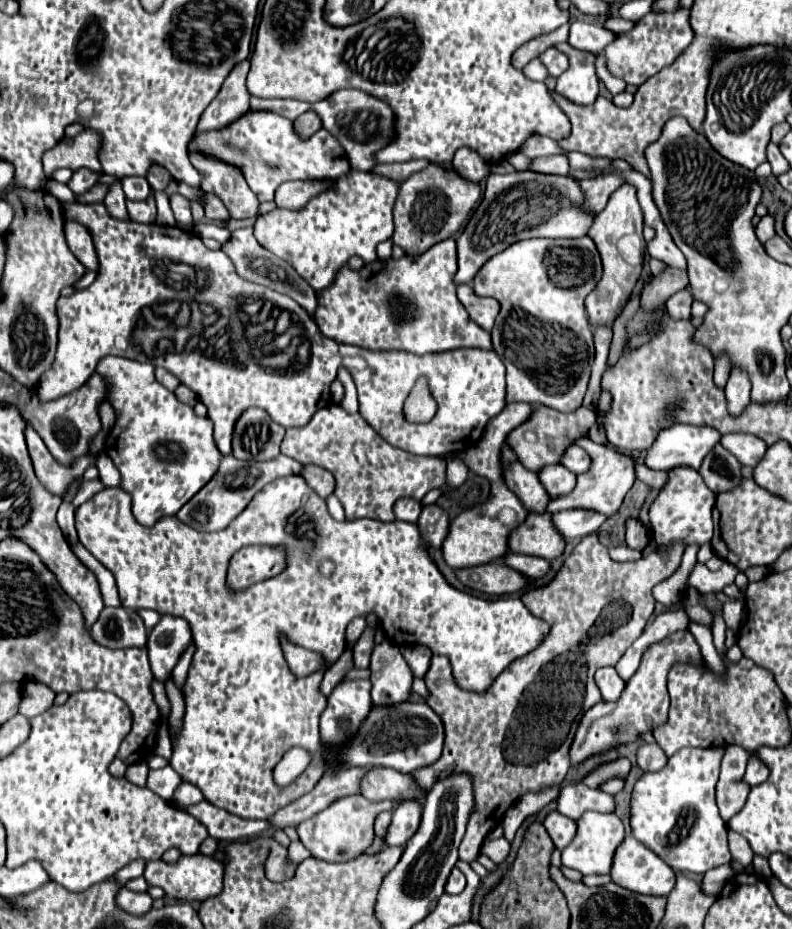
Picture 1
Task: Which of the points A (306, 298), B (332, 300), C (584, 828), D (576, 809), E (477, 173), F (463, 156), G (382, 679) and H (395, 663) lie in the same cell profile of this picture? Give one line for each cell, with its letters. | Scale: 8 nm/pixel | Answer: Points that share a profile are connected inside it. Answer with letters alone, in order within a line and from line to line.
A
B
C
D
E F
G H

